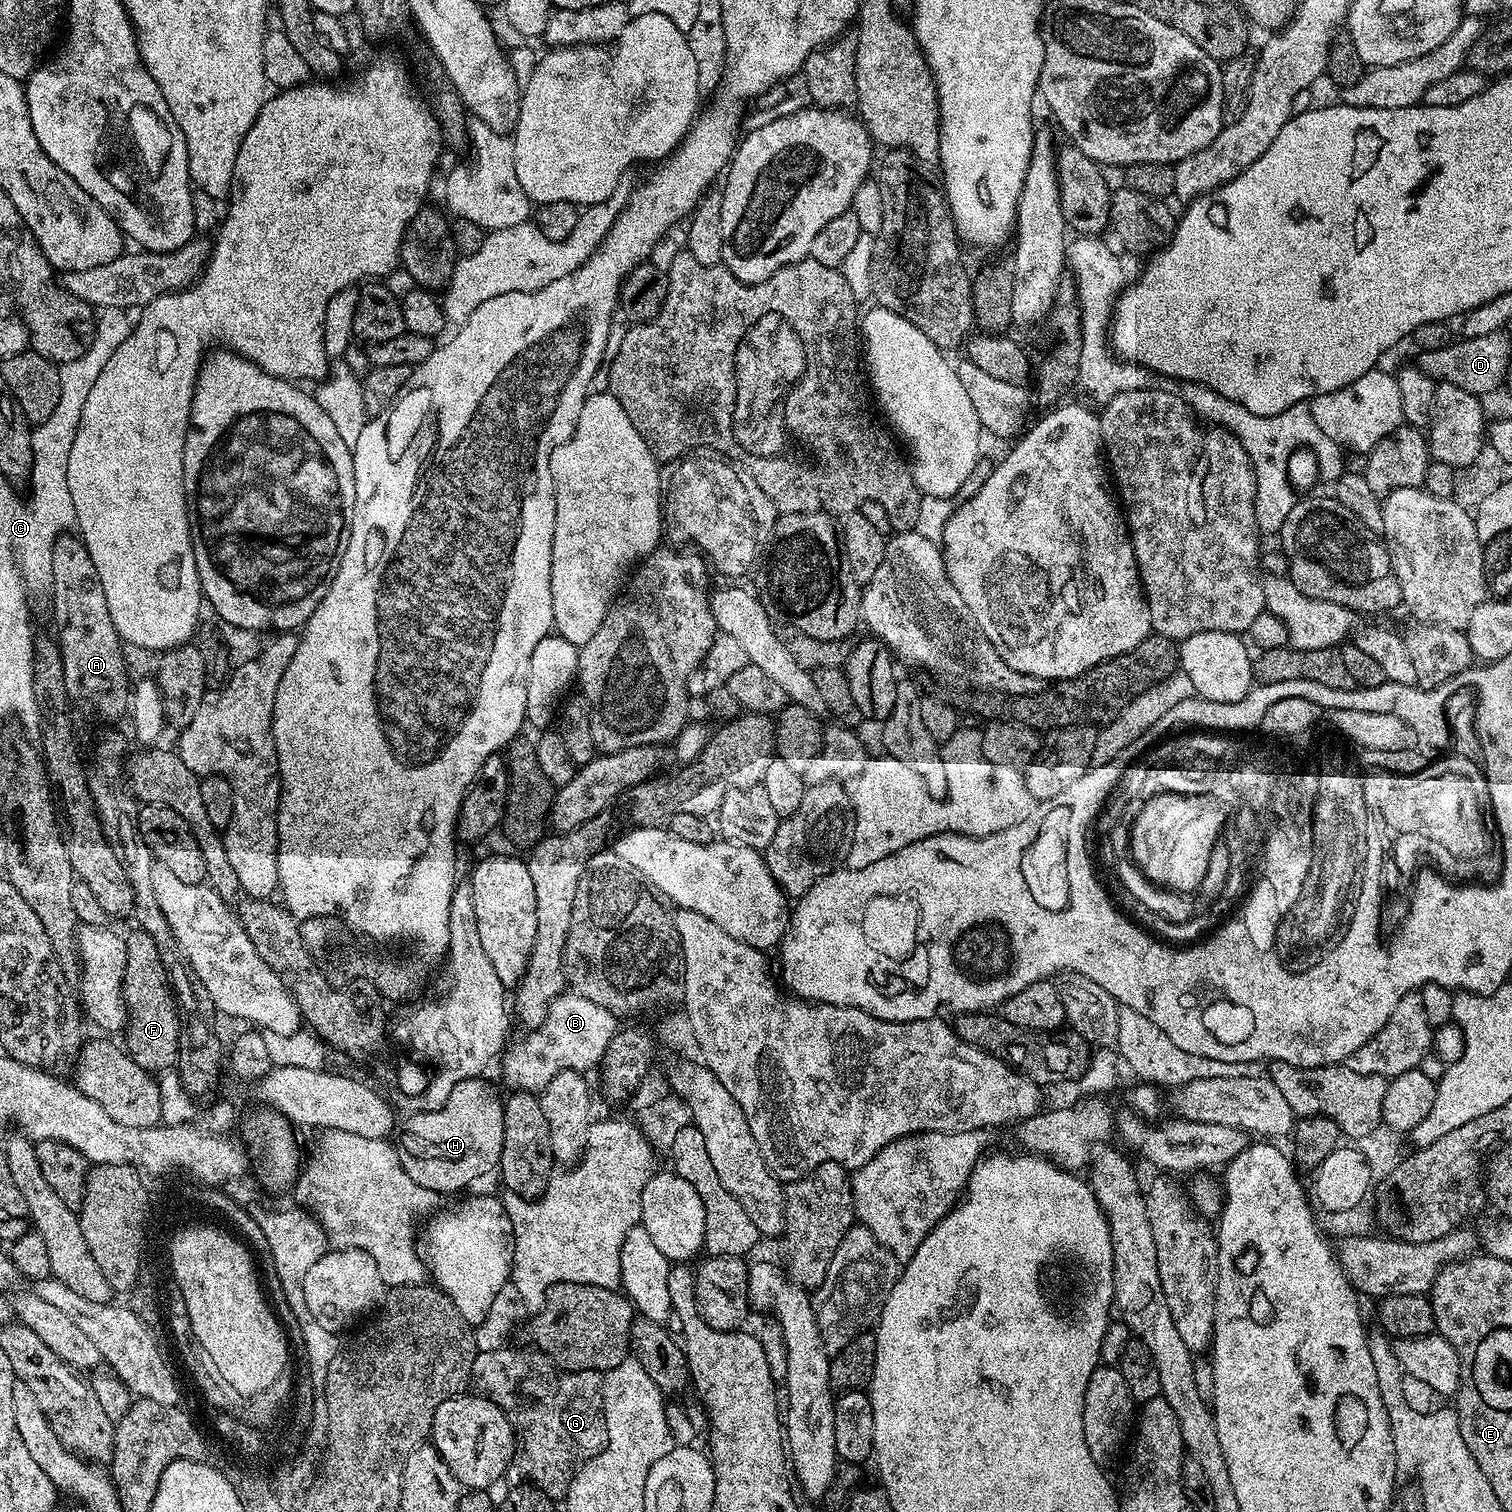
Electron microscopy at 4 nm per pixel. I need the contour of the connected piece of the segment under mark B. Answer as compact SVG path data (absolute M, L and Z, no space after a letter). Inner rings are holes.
M565 990L548 1007L548 1013L538 1027L524 1034L528 1036L522 1037L517 1044L507 1045L499 1061L500 1072L509 1089L539 1093L548 1085L550 1078L562 1070L584 1072L588 1068L595 1069L617 1030L618 1020L613 1013L590 1002L590 998Z

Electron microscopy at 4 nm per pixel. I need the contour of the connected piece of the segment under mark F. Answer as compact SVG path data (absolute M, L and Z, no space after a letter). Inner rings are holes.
M138 926L133 927L133 932L123 933L126 948L125 976L123 984L124 1006L127 1009L128 1044L126 1051L138 1066L151 1074L164 1072L168 1067L177 1063L182 1051L182 1016L176 1006L176 997L172 994L172 985L168 983L168 971L162 962L162 954L158 950L158 942L146 934Z

